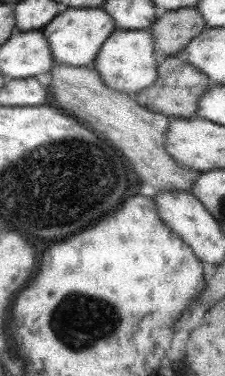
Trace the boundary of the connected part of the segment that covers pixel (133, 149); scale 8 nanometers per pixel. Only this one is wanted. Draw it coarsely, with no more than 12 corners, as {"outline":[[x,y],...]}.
{"outline":[[52,65],[48,96],[108,138],[152,192],[200,174],[165,153],[169,117],[90,66]]}

